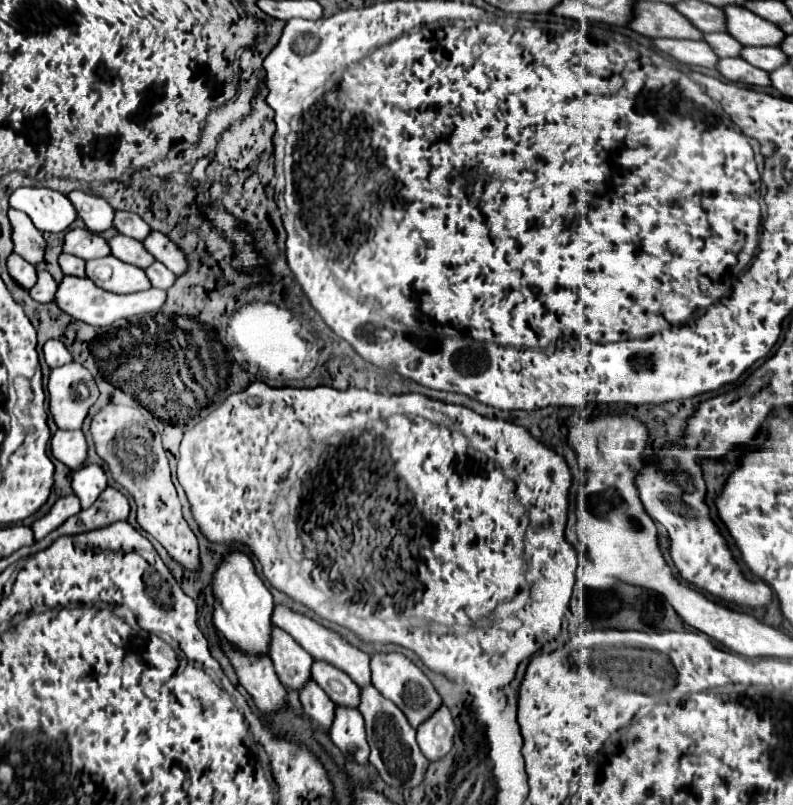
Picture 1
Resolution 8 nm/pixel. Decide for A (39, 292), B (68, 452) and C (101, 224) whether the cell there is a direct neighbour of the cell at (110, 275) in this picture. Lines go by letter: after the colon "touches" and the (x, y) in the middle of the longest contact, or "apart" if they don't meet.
A: apart
B: apart
C: apart

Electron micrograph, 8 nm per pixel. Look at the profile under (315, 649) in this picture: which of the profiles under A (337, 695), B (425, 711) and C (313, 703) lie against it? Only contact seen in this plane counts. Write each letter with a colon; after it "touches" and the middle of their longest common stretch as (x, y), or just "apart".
A: touches (341, 670)
B: touches (370, 670)
C: apart

